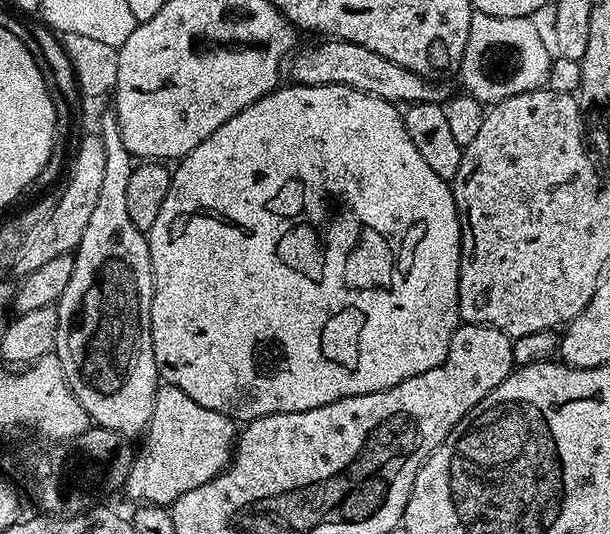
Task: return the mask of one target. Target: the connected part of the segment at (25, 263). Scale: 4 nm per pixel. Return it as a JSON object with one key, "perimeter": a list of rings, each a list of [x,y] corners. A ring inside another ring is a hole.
{"perimeter":[[[98,133],[87,135],[79,143],[79,148],[74,148],[73,158],[69,163],[69,170],[65,175],[65,183],[67,179],[67,188],[63,191],[63,196],[58,196],[53,213],[45,221],[41,221],[41,225],[37,228],[37,233],[32,239],[23,246],[19,251],[18,270],[16,276],[22,277],[33,273],[33,269],[45,265],[53,257],[61,257],[62,255],[70,255],[75,248],[79,246],[81,241],[81,233],[85,233],[85,225],[89,225],[89,216],[93,214],[93,209],[97,205],[97,196],[101,194],[101,184],[105,182],[105,145],[101,141]]]}

